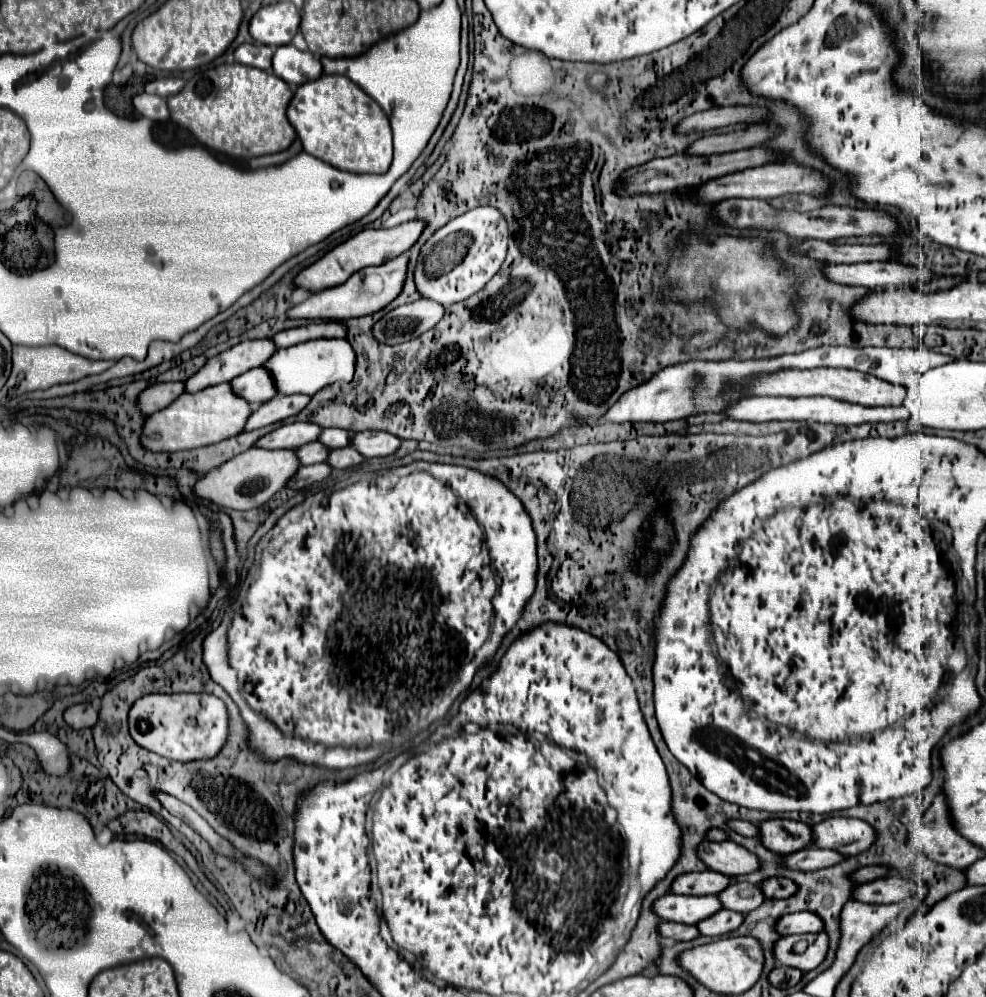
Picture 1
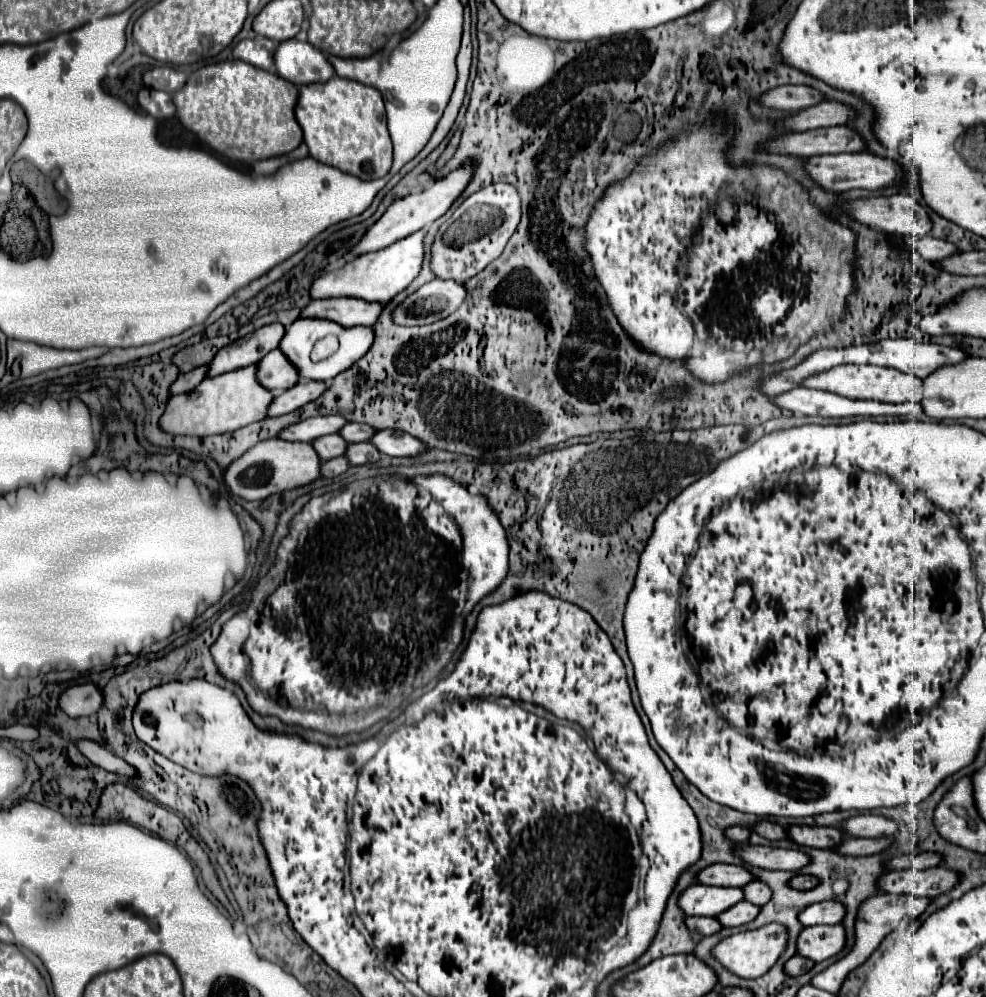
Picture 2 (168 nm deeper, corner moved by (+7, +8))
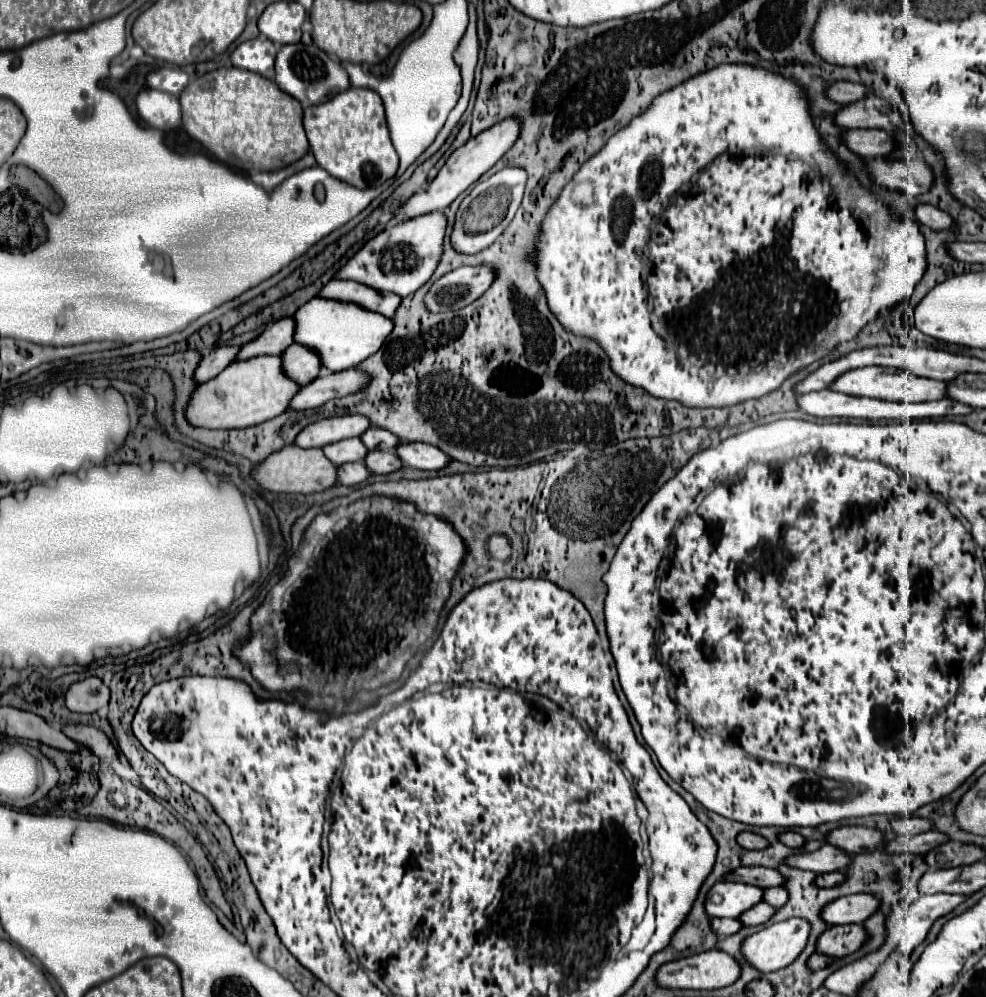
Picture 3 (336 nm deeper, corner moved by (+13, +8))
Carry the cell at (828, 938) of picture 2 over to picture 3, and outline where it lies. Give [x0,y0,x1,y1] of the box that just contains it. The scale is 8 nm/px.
[816,924,866,958]

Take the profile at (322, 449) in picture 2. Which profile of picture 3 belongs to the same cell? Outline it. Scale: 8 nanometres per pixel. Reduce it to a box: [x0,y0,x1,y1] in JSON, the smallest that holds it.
[322,438,368,466]

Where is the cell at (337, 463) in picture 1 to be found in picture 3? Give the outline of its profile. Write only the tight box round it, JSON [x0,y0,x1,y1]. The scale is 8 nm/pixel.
[364,450,402,474]

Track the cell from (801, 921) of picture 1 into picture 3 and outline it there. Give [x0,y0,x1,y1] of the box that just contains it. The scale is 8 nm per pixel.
[820,894,878,926]

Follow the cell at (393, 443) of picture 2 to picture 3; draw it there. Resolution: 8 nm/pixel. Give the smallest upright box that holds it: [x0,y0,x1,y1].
[396,442,450,470]

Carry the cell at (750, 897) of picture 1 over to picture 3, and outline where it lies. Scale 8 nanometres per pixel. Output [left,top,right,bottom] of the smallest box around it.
[764,886,788,908]

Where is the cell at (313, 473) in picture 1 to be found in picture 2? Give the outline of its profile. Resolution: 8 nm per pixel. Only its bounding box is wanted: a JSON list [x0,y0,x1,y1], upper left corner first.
[322,456,350,478]

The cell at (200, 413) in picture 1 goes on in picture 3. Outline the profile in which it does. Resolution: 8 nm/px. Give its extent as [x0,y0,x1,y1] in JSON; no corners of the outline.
[186,356,298,430]

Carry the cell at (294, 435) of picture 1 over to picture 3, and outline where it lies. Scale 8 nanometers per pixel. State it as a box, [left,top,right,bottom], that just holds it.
[294,414,370,448]

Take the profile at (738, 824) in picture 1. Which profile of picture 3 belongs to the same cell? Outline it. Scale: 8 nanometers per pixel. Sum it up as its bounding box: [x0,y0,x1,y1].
[778,832,804,848]

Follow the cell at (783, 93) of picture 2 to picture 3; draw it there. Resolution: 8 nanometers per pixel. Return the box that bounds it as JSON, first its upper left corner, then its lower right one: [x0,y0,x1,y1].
[826,82,870,104]

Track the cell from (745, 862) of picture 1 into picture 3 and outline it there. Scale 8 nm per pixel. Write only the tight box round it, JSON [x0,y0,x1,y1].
[784,844,850,874]

